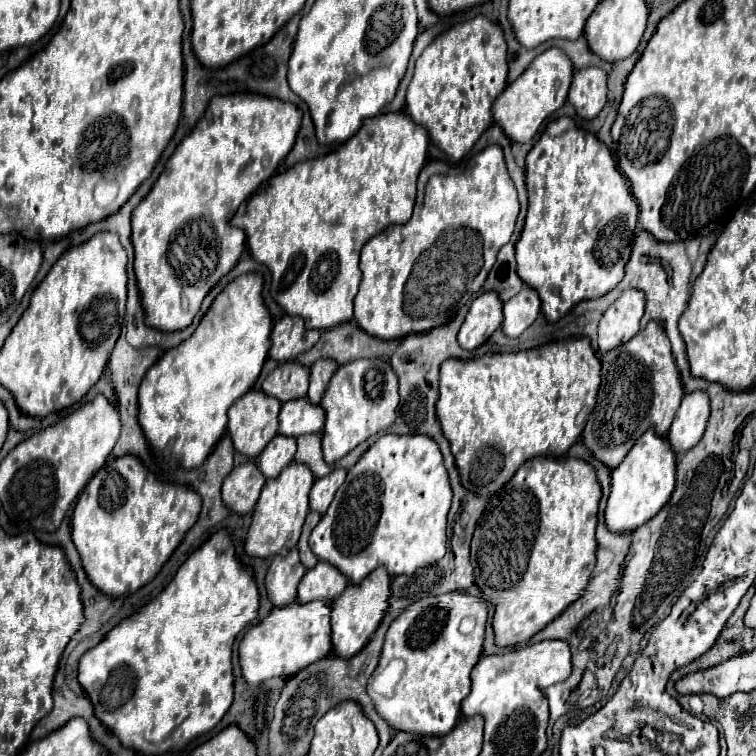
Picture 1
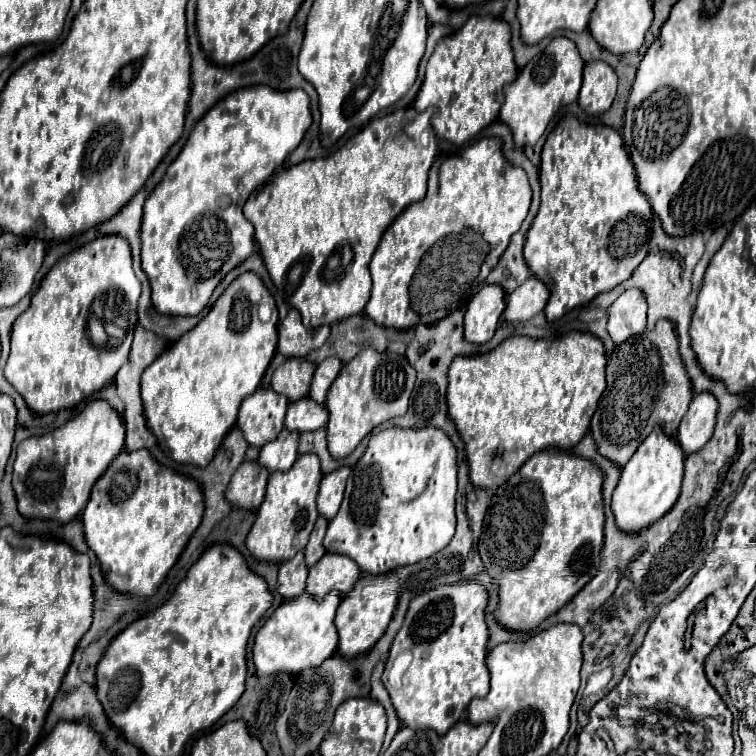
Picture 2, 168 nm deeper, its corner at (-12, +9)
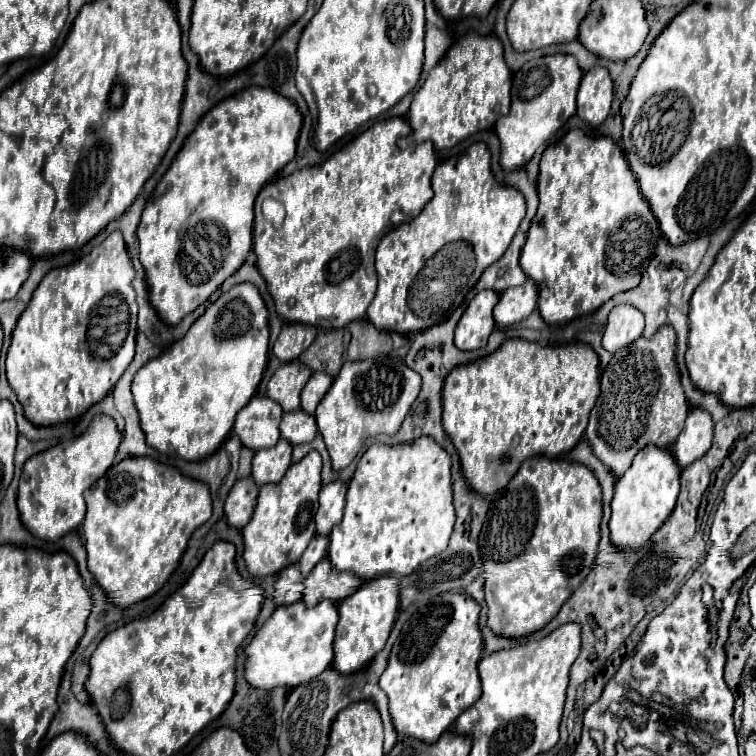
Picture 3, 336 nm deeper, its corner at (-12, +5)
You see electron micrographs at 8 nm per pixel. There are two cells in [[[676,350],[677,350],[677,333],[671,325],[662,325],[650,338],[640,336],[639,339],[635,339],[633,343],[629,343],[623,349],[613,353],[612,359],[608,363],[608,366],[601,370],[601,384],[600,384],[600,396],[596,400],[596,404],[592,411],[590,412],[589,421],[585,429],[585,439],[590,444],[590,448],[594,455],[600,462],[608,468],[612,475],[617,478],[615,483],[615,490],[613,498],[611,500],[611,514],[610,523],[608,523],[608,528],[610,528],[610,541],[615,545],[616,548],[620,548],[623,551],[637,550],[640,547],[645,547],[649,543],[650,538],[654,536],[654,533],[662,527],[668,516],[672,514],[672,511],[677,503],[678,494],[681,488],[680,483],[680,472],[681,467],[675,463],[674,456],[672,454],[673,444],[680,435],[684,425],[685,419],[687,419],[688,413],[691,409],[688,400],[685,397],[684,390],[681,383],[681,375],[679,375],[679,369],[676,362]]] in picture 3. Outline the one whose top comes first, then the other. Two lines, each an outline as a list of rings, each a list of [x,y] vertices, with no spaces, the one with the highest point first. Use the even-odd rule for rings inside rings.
[[[662,325],[650,338],[640,336],[633,343],[613,353],[608,366],[601,370],[600,396],[590,412],[584,436],[594,455],[616,478],[624,475],[632,466],[635,455],[648,444],[661,447],[661,449],[672,449],[685,425],[691,406],[682,388],[681,375],[679,375],[676,362],[676,350],[676,331],[671,325]]]
[[[648,444],[635,455],[632,466],[622,477],[617,478],[611,500],[609,538],[616,548],[623,551],[637,550],[649,543],[676,506],[681,488],[680,472],[681,467],[675,463],[670,449]]]

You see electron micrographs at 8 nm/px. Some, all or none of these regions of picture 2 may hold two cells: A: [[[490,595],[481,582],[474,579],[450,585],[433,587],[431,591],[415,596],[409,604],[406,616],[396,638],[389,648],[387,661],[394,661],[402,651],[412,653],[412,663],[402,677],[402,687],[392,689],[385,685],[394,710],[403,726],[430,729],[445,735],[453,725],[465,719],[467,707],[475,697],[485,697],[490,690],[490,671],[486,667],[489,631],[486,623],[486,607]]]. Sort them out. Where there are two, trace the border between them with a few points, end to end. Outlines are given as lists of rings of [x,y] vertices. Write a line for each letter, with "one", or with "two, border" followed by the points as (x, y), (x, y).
A: one

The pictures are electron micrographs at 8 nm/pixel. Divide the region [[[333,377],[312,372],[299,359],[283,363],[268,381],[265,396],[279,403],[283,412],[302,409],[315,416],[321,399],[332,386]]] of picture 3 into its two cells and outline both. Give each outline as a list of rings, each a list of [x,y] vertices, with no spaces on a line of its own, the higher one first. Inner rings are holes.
[[[299,359],[283,363],[268,381],[265,396],[279,403],[283,412],[300,408],[300,396],[313,372]]]
[[[313,372],[309,381],[304,385],[300,396],[300,408],[304,413],[315,416],[315,411],[321,399],[327,395],[328,389],[332,386],[333,377],[324,372]]]

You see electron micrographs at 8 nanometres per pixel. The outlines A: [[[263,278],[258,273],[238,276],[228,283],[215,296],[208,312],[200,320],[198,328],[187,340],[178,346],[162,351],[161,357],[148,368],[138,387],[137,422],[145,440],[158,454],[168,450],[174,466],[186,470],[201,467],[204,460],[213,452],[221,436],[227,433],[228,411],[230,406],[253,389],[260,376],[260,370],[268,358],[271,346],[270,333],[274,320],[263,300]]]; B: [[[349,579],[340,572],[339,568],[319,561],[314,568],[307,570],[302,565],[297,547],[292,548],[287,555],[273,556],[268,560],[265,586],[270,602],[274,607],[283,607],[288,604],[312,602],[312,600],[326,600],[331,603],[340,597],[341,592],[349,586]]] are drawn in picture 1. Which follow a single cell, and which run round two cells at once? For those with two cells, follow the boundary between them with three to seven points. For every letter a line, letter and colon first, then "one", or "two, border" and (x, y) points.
A: one
B: two, border (306, 571), (297, 583), (297, 600)

